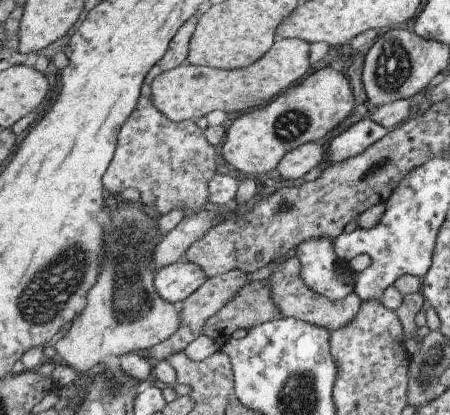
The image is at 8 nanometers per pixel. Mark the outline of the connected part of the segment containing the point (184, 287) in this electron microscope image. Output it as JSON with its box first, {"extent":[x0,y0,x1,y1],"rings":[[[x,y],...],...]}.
{"extent":[154,262,206,305],"rings":[[[175,262],[155,272],[154,288],[162,300],[179,305],[206,280],[203,270],[191,262]]]}

